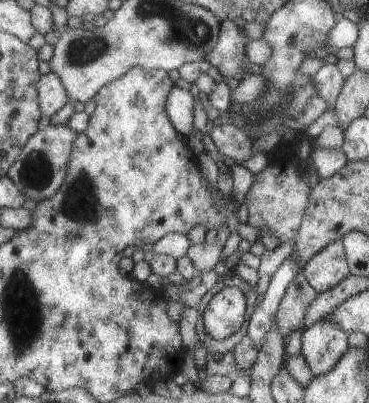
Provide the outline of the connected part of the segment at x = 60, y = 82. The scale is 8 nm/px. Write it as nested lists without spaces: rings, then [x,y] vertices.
[[[54,71],[40,79],[38,89],[40,89],[40,105],[47,117],[56,115],[62,107],[70,103],[70,95],[66,91],[64,80]]]

